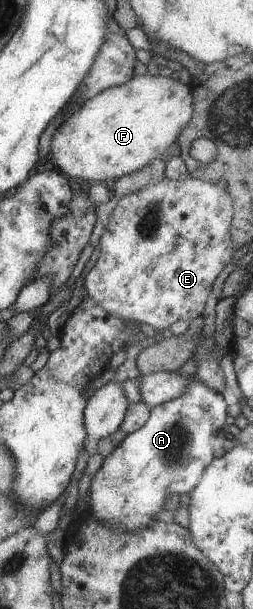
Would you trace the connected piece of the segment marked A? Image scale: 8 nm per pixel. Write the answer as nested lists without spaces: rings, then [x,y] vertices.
[[[189,380],[187,388],[183,390],[183,394],[179,394],[177,398],[164,402],[163,404],[157,405],[150,410],[150,416],[147,422],[132,433],[129,433],[123,442],[120,442],[119,446],[115,447],[115,450],[108,454],[104,458],[104,462],[97,472],[92,476],[92,481],[90,484],[90,508],[91,514],[96,516],[99,522],[108,524],[113,529],[118,529],[119,531],[136,531],[146,527],[148,523],[153,522],[156,519],[156,514],[164,508],[166,505],[166,500],[172,494],[190,494],[190,492],[197,486],[200,478],[203,476],[205,468],[211,464],[215,459],[215,454],[213,453],[214,446],[218,445],[222,440],[224,440],[224,431],[226,428],[226,418],[227,418],[227,404],[225,402],[224,396],[221,392],[215,392],[215,388],[211,386],[205,386],[205,382],[197,380]]]

